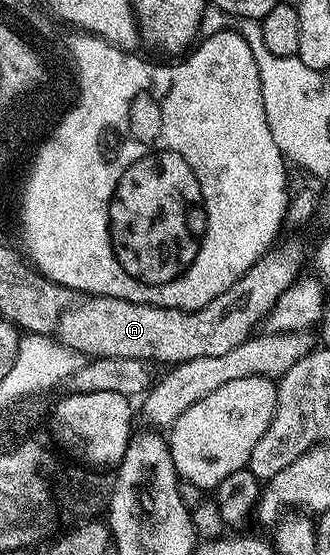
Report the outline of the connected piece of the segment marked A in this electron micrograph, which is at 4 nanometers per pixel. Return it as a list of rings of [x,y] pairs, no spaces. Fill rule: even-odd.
[[[283,243],[272,246],[267,254],[262,255],[254,265],[252,265],[244,275],[238,279],[233,285],[229,285],[229,289],[225,289],[225,293],[221,293],[221,297],[217,297],[213,301],[209,301],[209,305],[198,307],[195,311],[180,311],[178,307],[155,307],[151,303],[134,303],[128,299],[121,297],[109,297],[108,295],[93,295],[90,297],[80,298],[80,303],[75,303],[71,308],[64,310],[59,316],[59,323],[54,329],[60,343],[69,345],[69,349],[77,349],[81,354],[88,357],[100,359],[101,357],[133,357],[155,363],[167,363],[166,365],[174,365],[184,363],[185,361],[193,361],[193,357],[217,357],[220,353],[229,353],[229,349],[237,349],[237,345],[241,345],[247,338],[250,338],[255,326],[262,324],[267,318],[267,314],[273,309],[273,305],[277,303],[277,297],[281,297],[281,293],[285,293],[285,289],[289,289],[289,285],[293,285],[295,280],[300,278],[303,267],[303,247],[299,243]]]

